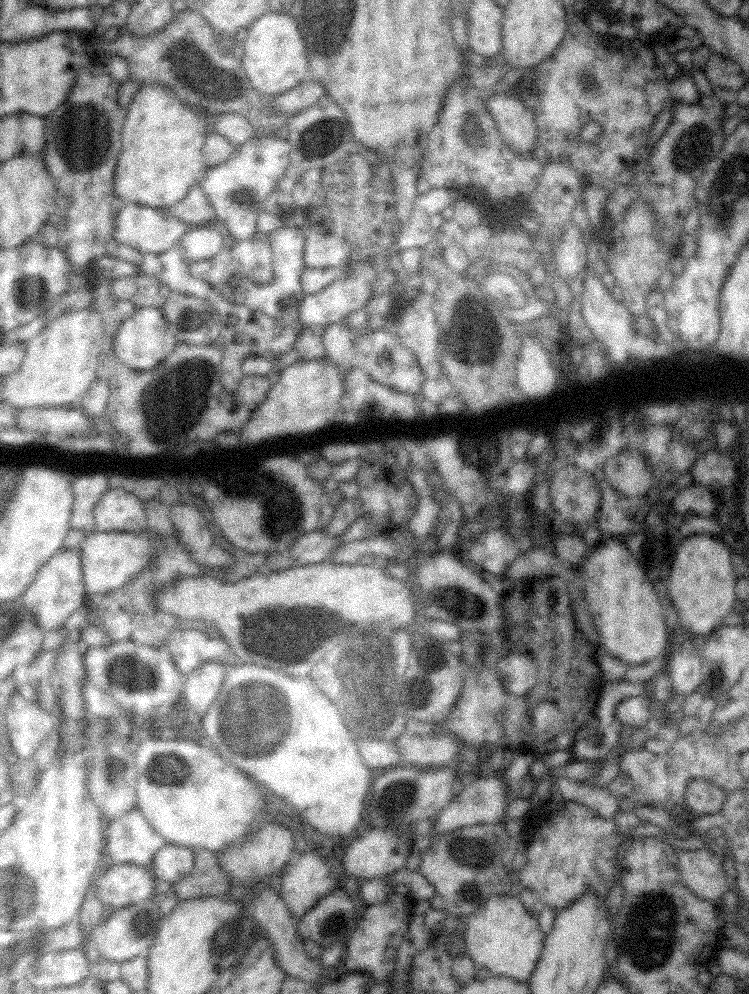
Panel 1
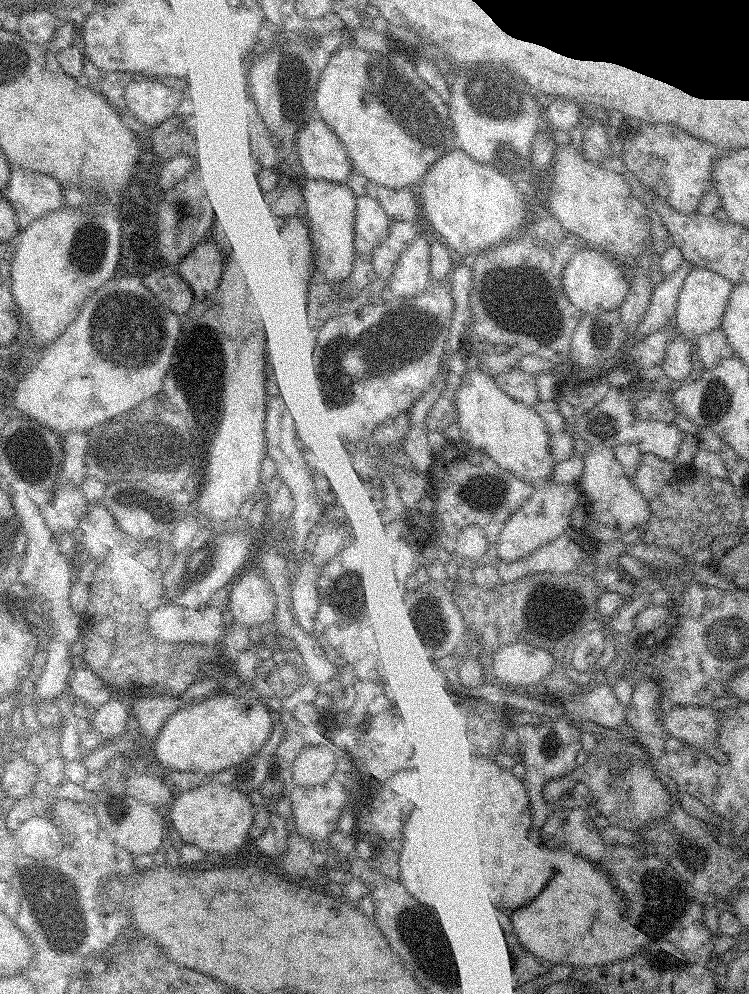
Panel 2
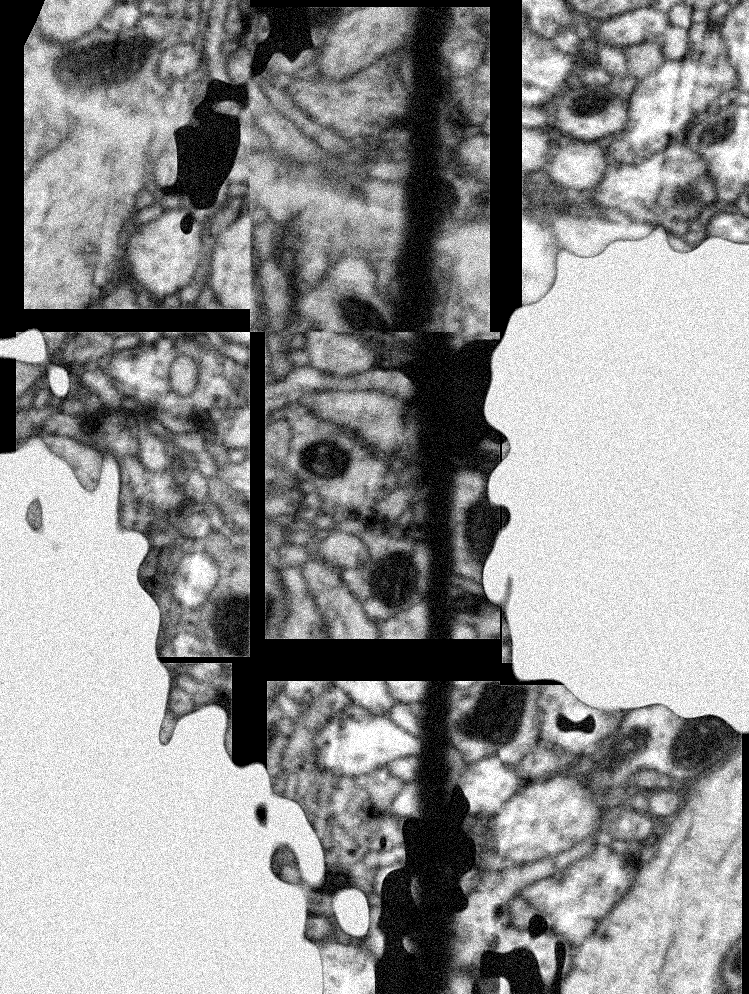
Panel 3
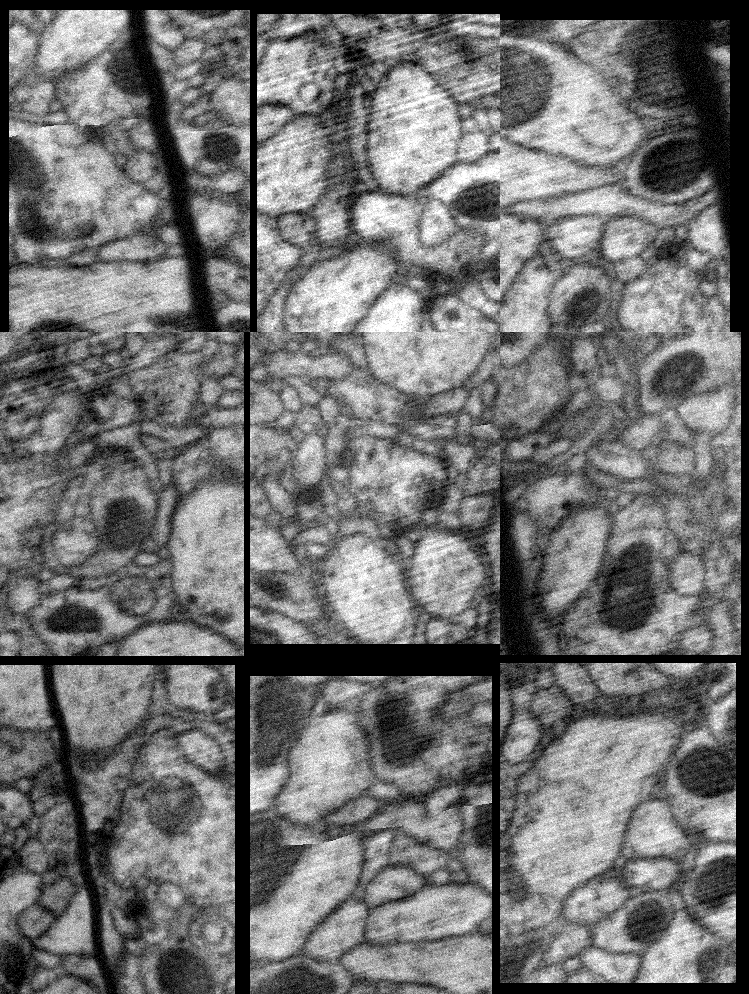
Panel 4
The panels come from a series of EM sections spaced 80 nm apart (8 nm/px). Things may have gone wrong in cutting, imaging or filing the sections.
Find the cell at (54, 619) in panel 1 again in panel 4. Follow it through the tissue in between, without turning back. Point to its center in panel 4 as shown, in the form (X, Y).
(347, 926)

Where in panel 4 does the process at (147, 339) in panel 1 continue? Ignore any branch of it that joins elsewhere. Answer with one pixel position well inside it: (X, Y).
(394, 321)

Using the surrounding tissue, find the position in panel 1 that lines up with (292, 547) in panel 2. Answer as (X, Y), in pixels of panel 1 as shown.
(441, 516)

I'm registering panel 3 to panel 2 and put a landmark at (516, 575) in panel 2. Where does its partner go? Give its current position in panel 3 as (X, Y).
(293, 584)

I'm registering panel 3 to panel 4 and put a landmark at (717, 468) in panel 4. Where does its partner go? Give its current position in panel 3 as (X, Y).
(217, 44)

